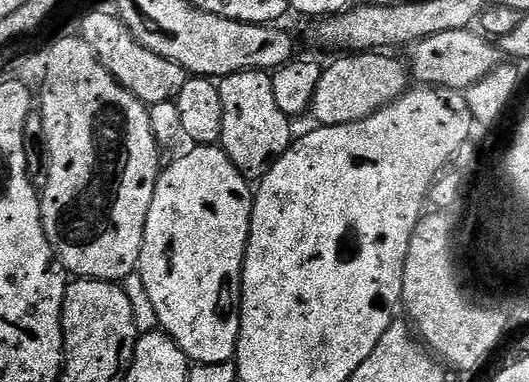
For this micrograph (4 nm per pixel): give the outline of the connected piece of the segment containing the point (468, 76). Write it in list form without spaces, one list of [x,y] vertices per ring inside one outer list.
[[[471,28],[442,31],[442,35],[430,35],[426,39],[417,41],[407,50],[407,53],[406,65],[410,70],[413,82],[424,87],[457,91],[467,91],[470,86],[484,78],[498,64],[498,51],[495,44]]]

